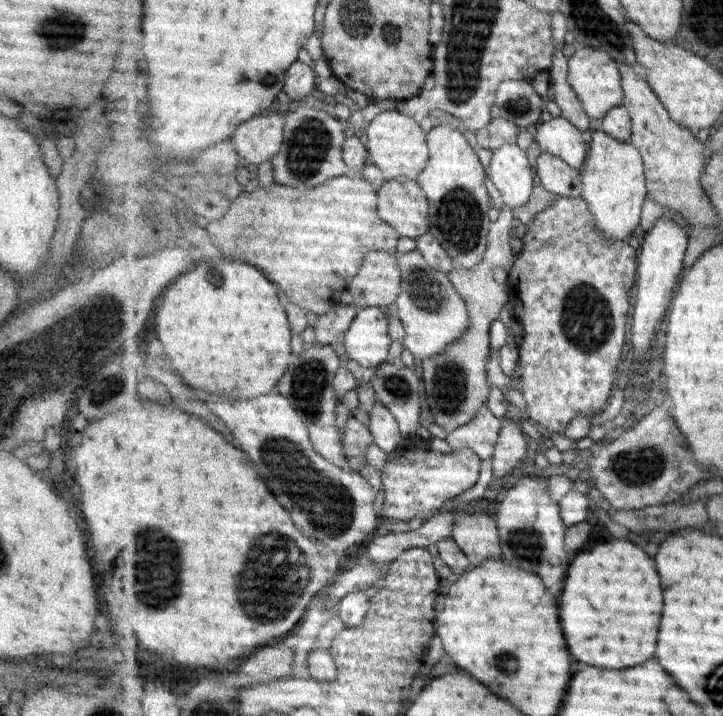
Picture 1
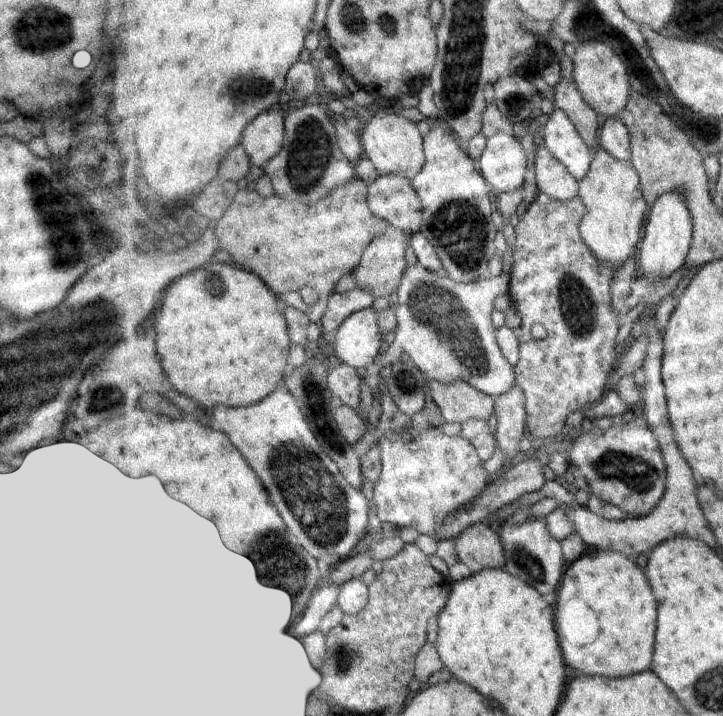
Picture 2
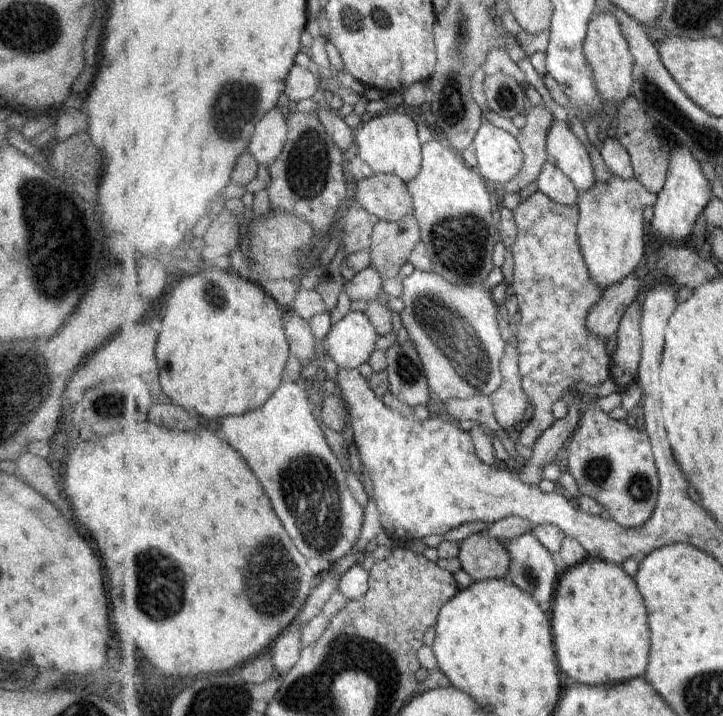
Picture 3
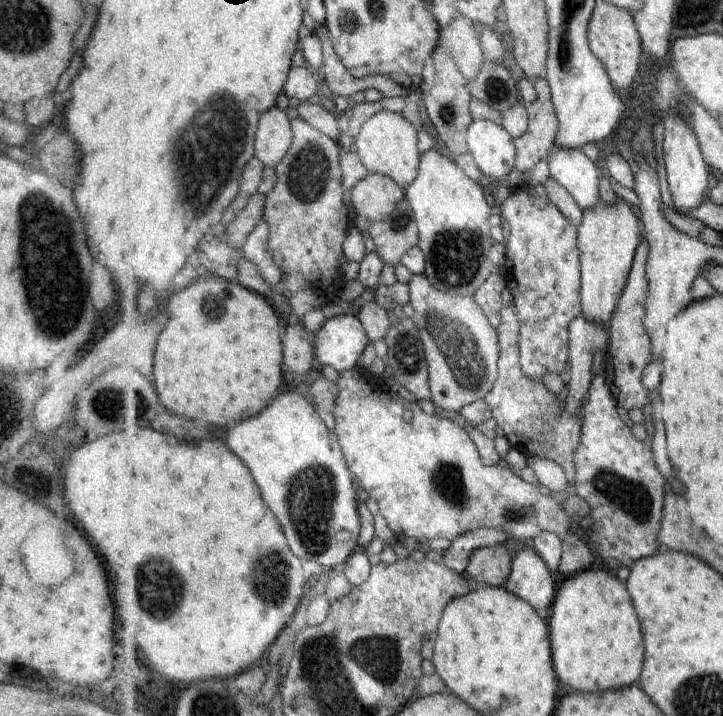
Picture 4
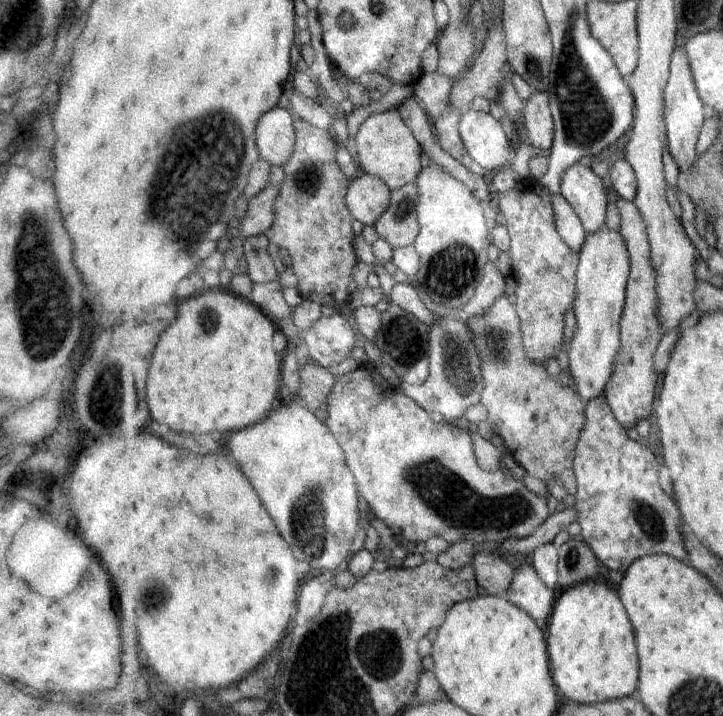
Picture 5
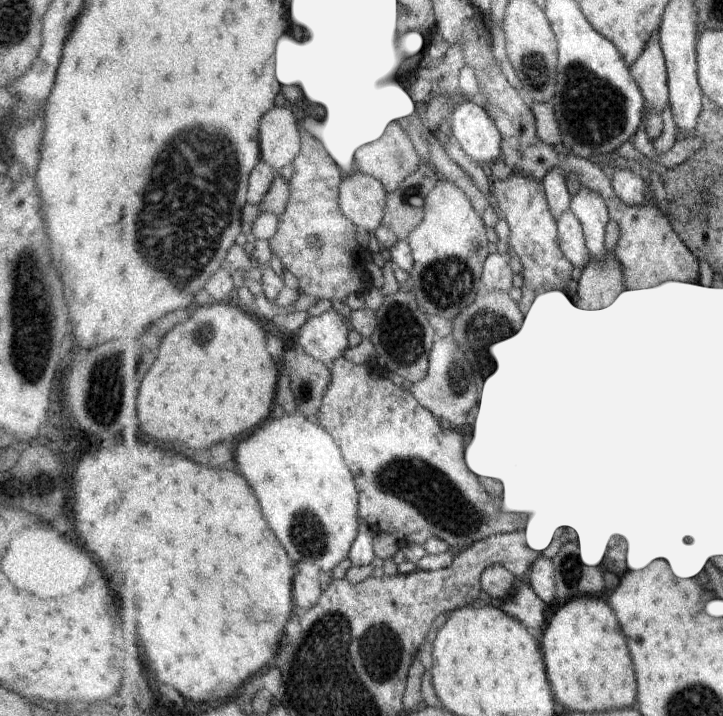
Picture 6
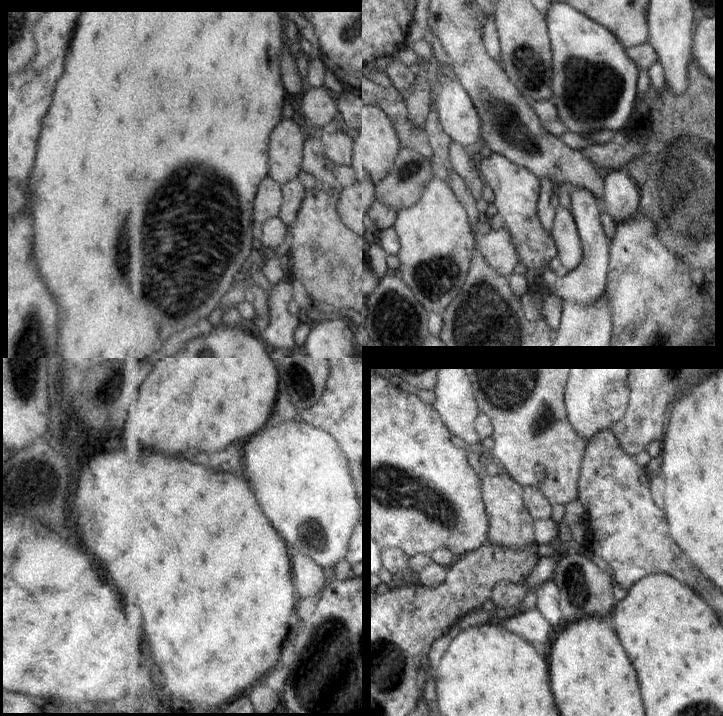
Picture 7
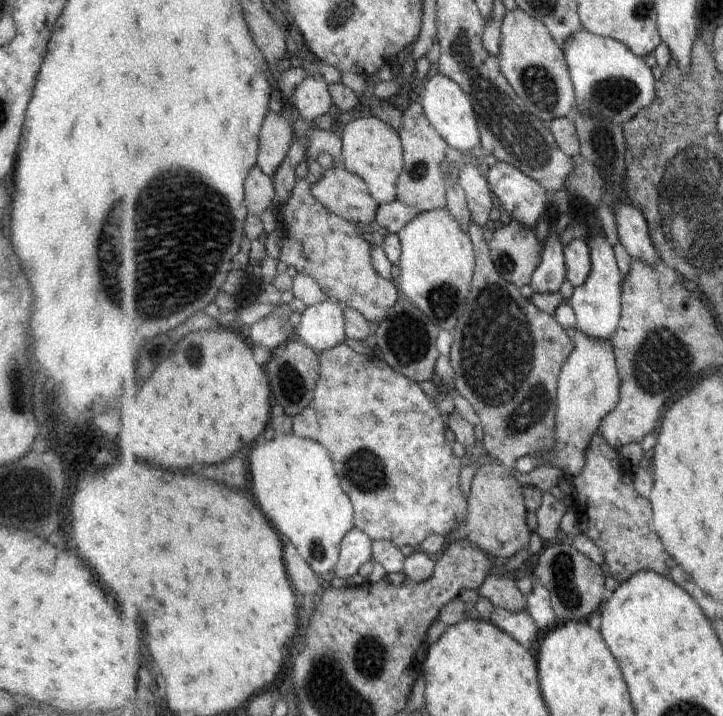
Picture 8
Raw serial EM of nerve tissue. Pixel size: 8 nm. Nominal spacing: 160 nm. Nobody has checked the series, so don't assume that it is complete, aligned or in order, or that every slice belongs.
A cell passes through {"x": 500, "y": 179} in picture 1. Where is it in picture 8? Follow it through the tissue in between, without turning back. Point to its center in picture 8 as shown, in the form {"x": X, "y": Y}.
{"x": 448, "y": 108}

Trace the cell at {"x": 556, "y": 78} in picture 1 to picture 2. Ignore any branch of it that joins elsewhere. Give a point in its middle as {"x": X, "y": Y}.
{"x": 567, "y": 96}

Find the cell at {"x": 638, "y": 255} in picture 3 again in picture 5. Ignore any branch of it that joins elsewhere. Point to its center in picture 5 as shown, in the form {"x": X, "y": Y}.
{"x": 601, "y": 302}

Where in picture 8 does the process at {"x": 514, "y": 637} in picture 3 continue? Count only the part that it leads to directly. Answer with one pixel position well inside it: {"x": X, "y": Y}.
{"x": 480, "y": 683}

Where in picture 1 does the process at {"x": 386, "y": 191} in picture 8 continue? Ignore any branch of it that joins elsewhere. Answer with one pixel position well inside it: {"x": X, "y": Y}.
{"x": 398, "y": 145}

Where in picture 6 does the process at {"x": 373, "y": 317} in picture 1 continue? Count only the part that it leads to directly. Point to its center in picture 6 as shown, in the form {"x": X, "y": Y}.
{"x": 326, "y": 337}

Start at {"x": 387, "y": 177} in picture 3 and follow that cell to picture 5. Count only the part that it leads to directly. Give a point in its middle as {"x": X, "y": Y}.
{"x": 369, "y": 197}

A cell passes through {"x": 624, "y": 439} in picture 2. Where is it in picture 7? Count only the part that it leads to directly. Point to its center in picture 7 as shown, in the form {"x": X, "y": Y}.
{"x": 625, "y": 527}

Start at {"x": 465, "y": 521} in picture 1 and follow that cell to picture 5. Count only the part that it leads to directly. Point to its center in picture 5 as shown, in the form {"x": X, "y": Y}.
{"x": 495, "y": 576}

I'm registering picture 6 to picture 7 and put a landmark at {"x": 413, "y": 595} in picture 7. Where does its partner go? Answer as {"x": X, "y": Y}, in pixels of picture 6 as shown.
{"x": 404, "y": 585}

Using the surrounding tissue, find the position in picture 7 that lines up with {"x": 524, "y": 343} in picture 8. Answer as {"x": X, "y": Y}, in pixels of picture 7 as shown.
{"x": 515, "y": 331}

